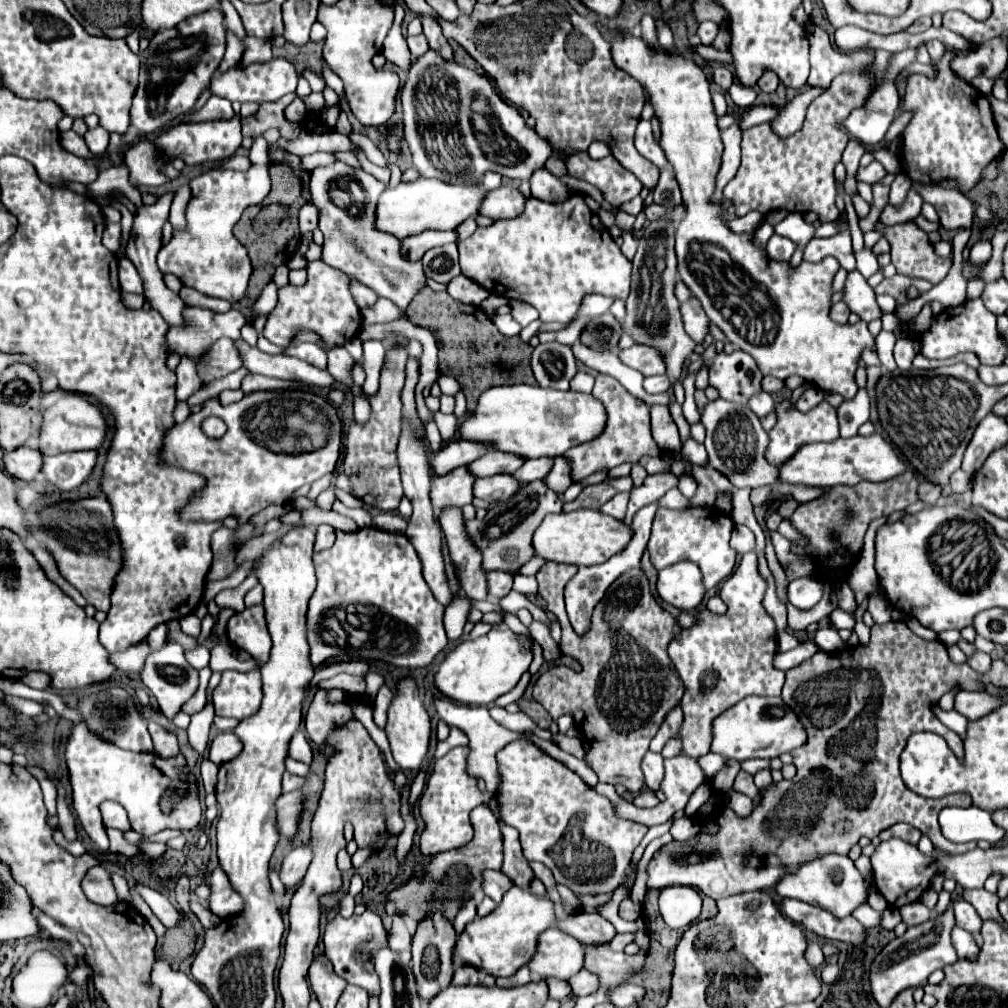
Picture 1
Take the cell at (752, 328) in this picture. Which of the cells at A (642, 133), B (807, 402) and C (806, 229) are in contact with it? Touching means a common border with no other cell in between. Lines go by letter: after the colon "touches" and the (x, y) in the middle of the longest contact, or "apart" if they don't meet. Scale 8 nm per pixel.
A: touches (664, 153)
B: touches (817, 387)
C: touches (794, 267)

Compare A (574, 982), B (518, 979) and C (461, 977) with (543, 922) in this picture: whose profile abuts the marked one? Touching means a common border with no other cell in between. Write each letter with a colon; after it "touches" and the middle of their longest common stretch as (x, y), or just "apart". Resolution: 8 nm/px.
A: apart
B: touches (511, 974)
C: touches (471, 967)

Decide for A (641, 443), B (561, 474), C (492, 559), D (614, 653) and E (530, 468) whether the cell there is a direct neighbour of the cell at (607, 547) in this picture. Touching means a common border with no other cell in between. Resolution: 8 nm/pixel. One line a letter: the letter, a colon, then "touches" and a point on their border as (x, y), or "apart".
A: apart
B: apart
C: touches (537, 528)
D: touches (561, 562)
E: apart

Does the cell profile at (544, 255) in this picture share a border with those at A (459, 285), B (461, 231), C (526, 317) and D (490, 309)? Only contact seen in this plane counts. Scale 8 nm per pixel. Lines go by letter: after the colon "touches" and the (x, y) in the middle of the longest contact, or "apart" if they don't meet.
A: touches (477, 282)
B: touches (469, 236)
C: touches (527, 303)
D: touches (501, 295)

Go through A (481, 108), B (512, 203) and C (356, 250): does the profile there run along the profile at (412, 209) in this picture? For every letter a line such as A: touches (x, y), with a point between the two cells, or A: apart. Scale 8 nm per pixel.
A: touches (450, 183)
B: touches (481, 202)
C: touches (374, 219)

